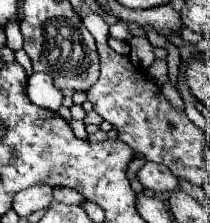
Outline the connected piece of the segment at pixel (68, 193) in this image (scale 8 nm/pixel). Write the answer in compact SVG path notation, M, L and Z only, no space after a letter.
M54 188L54 200L64 204L84 204L84 198L72 188Z

